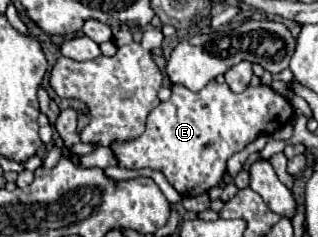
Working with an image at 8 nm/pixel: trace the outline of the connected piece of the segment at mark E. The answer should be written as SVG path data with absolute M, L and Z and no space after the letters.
M215 80L201 92L173 86L171 98L149 112L145 132L129 142L113 142L111 150L119 168L159 170L181 196L197 196L221 184L229 156L241 152L257 136L277 132L293 114L289 100L265 84L249 84L239 94Z

